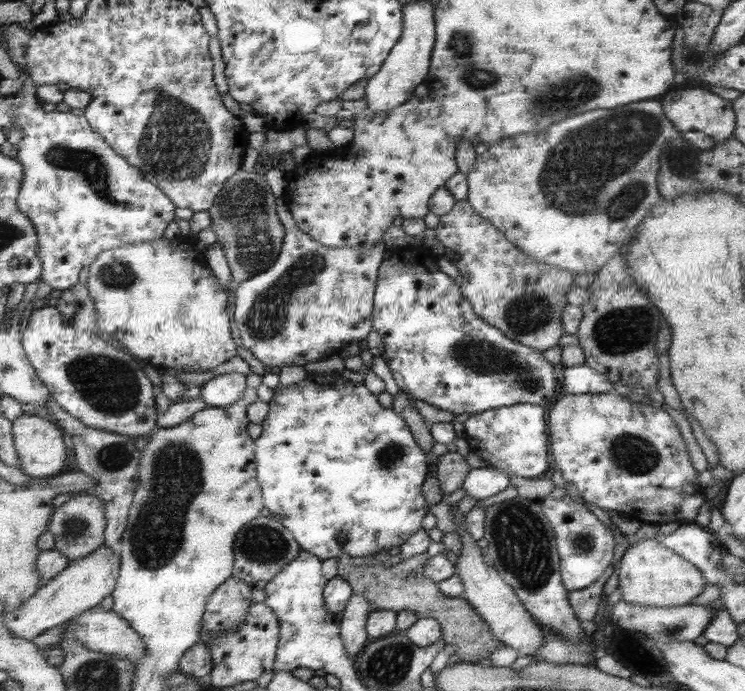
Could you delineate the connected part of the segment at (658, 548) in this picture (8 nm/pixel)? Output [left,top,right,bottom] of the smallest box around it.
[614,538,706,608]

